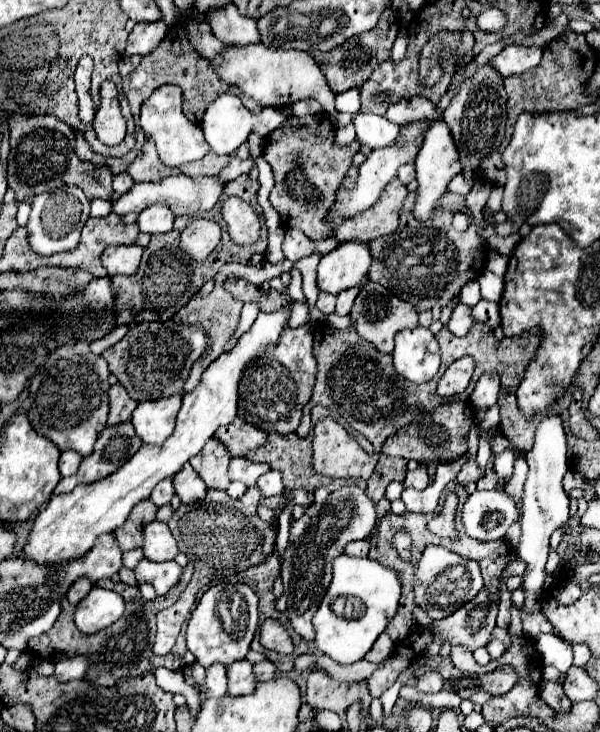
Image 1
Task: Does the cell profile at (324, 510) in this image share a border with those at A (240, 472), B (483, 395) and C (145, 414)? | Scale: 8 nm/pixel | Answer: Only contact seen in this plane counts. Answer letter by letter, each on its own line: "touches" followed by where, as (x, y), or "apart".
A: apart
B: apart
C: apart

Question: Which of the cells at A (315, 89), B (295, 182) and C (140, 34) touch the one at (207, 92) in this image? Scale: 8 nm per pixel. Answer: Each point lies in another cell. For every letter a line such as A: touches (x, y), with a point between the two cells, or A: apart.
A: touches (224, 80)
B: apart
C: touches (157, 44)

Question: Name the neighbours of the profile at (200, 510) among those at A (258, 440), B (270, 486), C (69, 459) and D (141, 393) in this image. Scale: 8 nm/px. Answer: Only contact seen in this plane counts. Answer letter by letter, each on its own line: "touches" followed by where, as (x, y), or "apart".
A: apart
B: touches (259, 489)
C: apart
D: apart

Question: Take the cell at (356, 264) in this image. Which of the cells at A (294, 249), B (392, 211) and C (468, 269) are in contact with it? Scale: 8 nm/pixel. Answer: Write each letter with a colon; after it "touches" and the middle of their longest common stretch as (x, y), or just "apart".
A: touches (332, 249)
B: touches (358, 239)
C: touches (372, 259)

